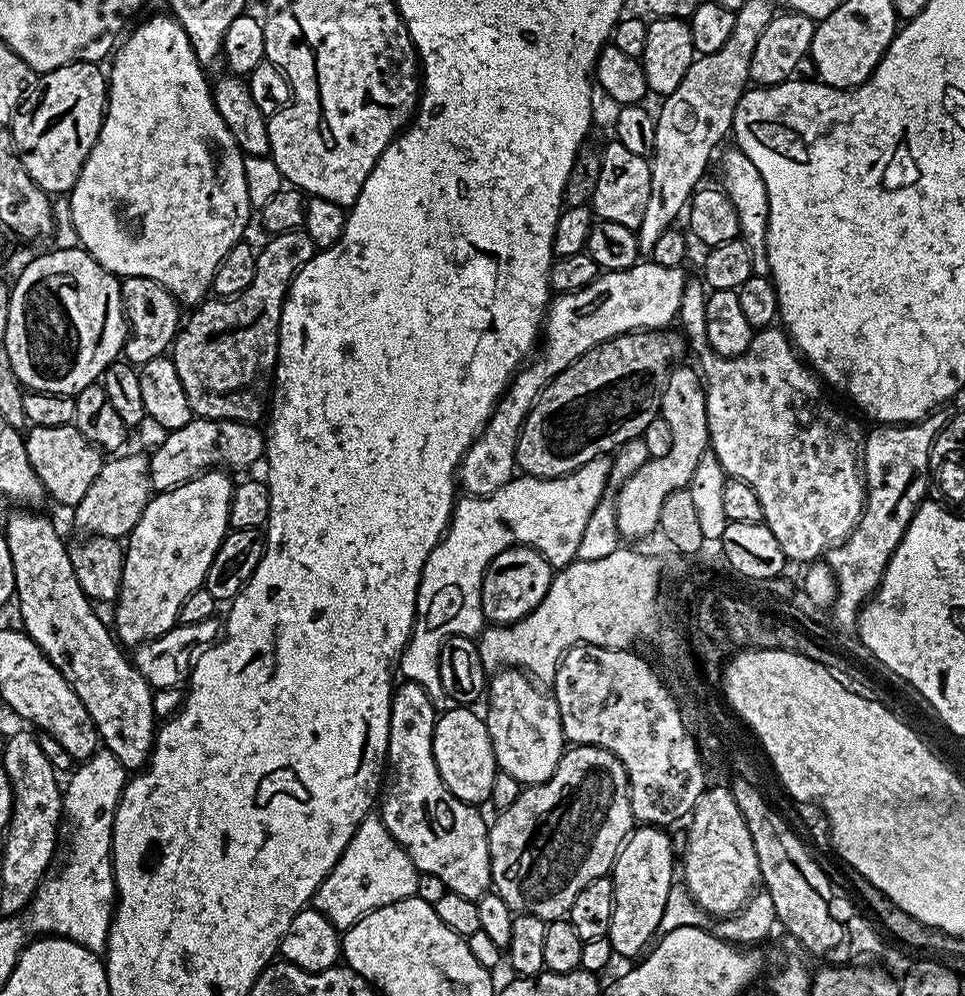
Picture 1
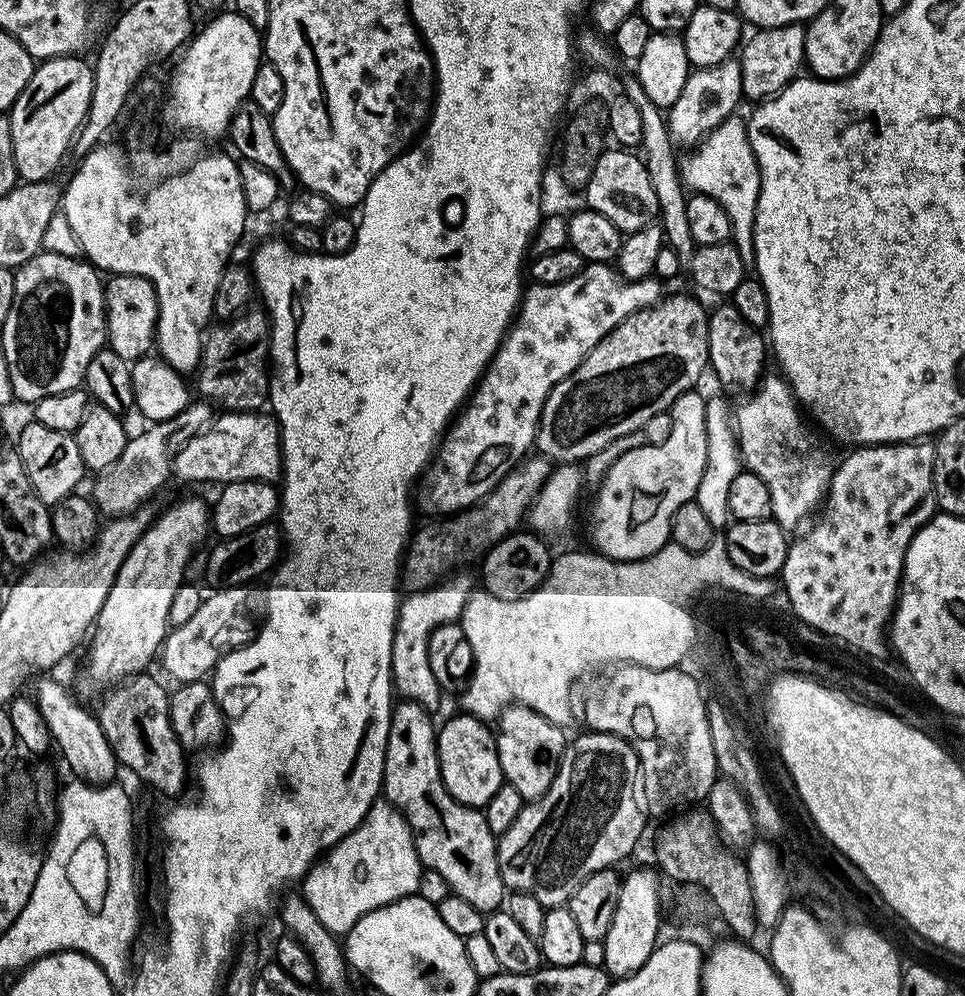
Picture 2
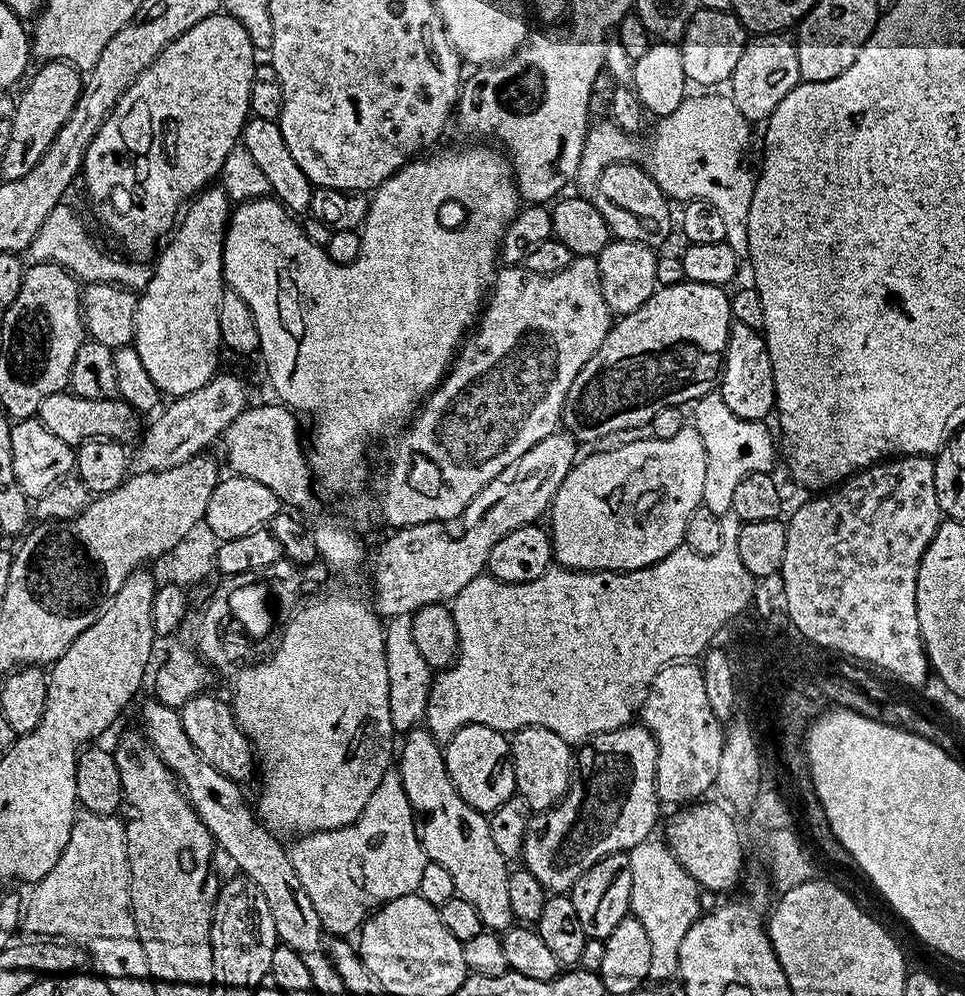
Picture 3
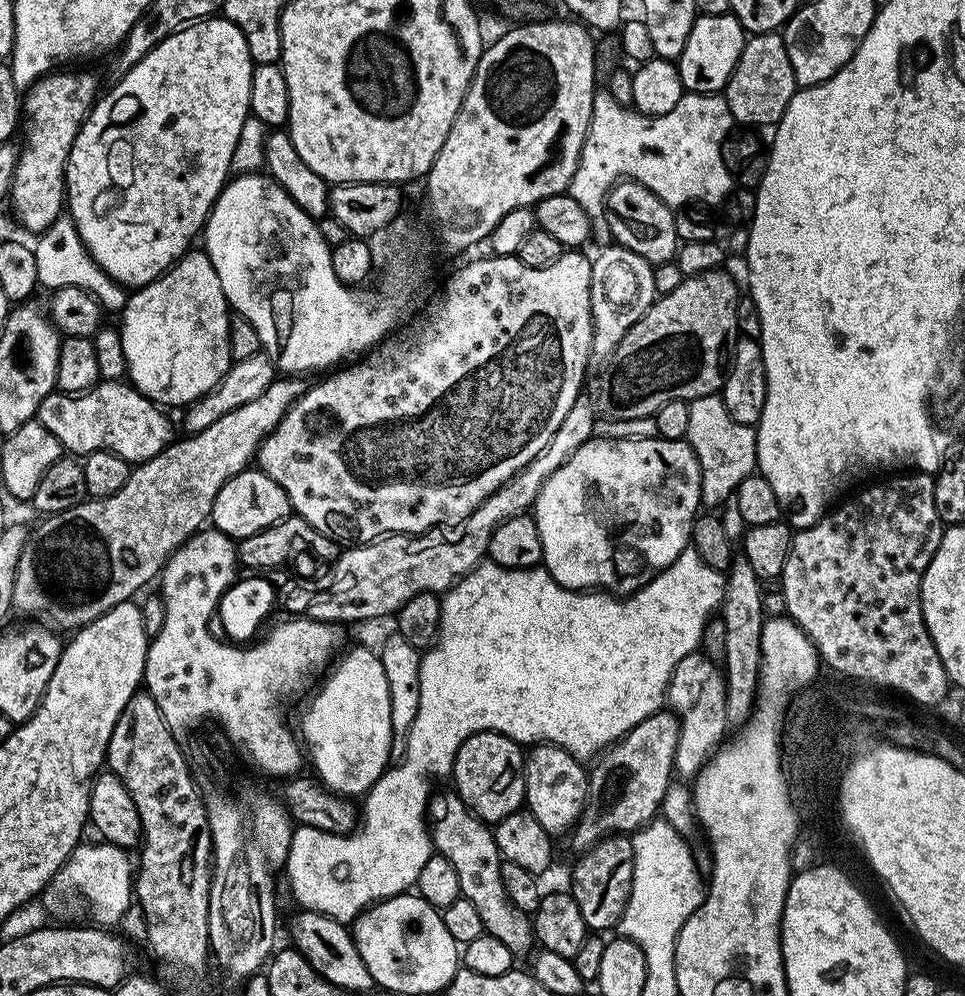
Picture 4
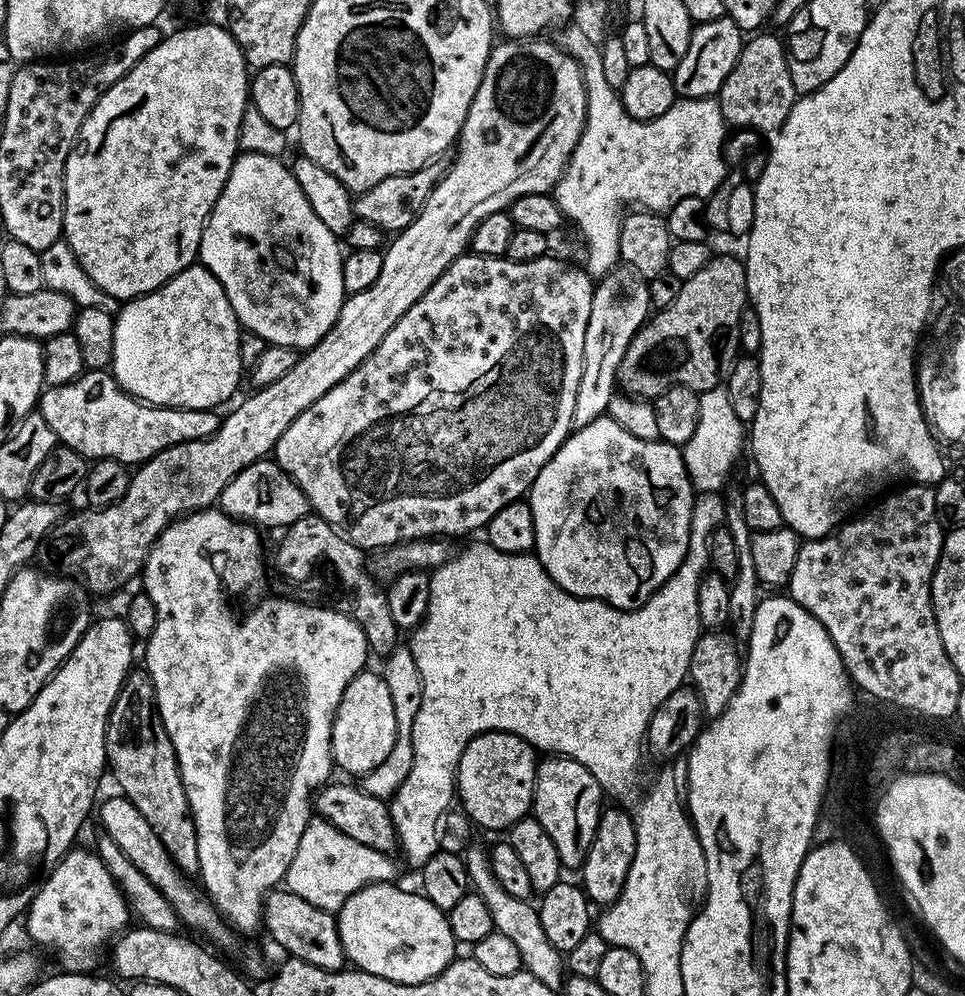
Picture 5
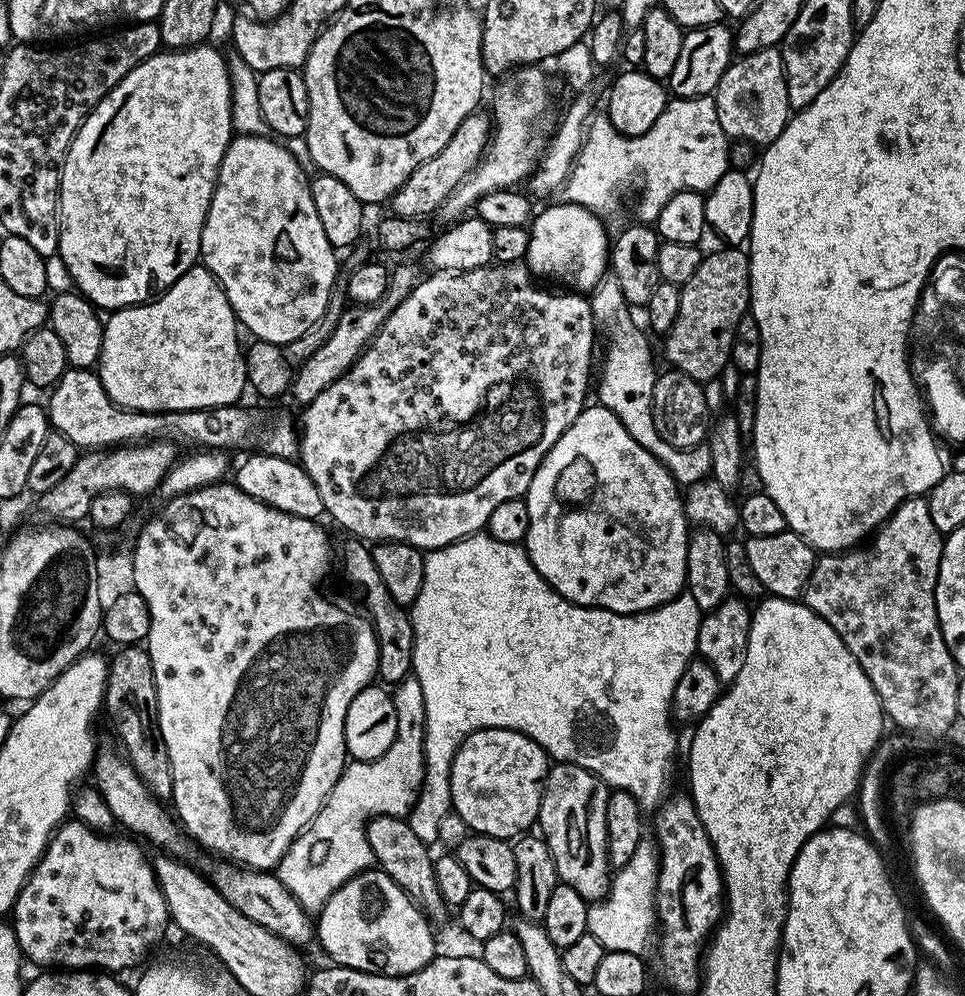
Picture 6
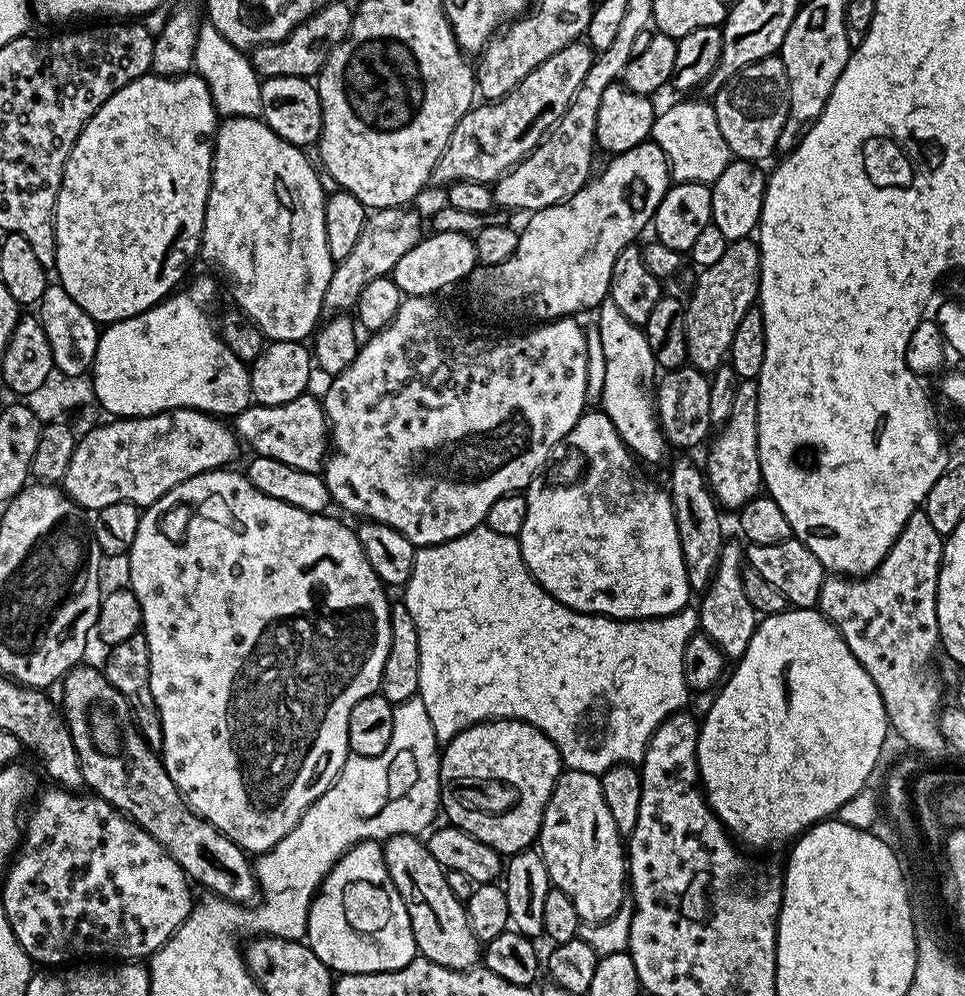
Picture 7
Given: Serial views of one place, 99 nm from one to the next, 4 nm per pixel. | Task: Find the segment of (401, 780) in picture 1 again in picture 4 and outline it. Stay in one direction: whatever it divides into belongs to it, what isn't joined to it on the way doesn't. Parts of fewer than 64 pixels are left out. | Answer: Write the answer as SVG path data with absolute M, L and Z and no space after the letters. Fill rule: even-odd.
M451 794L444 800L444 813L440 821L431 829L433 849L442 858L446 858L458 870L458 886L460 895L465 896L482 917L482 926L487 935L498 938L511 950L513 957L520 958L528 951L533 951L536 944L536 935L532 932L531 915L522 910L506 894L506 886L502 882L500 869L502 857L493 829L481 820L459 795ZM532 948L532 949L531 949Z

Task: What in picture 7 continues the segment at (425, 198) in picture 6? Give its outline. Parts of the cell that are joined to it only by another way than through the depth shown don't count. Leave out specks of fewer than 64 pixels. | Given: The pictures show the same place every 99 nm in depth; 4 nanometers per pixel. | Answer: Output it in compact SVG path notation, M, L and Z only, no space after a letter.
M583 39L562 46L558 54L550 54L542 66L530 70L522 82L503 100L480 102L469 108L468 113L454 126L450 142L438 158L432 180L447 186L458 180L491 185L509 168L534 151L541 140L560 121L570 102L578 94L593 64L594 49Z

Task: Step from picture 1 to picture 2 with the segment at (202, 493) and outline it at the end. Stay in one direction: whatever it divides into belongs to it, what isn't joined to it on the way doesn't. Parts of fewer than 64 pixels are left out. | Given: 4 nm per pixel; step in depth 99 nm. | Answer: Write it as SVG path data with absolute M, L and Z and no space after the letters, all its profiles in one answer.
M180 500L173 508L168 508L160 517L153 519L148 529L138 538L138 542L130 550L130 554L122 562L118 574L114 578L114 586L110 586L110 594L106 594L106 602L102 602L102 610L90 632L92 645L88 648L88 661L84 664L84 672L88 680L99 690L108 690L113 686L139 676L152 659L157 659L165 636L169 633L168 615L170 602L178 591L178 586L185 583L184 571L192 560L192 551L210 532L210 508L200 500Z

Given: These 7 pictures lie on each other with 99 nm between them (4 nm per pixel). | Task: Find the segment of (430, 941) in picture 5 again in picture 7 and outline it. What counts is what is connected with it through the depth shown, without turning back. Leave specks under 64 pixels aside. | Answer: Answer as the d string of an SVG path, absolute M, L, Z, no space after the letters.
M364 840L361 844L354 844L351 848L347 848L342 854L342 858L338 858L338 862L325 874L324 880L321 882L320 888L316 892L316 897L312 899L312 905L308 911L308 934L306 943L308 947L314 950L314 954L318 954L318 958L321 962L336 974L343 974L345 972L349 972L350 974L397 972L398 970L402 970L402 966L406 966L410 961L417 959L418 953L416 943L414 942L414 930L410 926L410 914L406 914L406 906L402 902L402 894L398 894L398 890L386 870L383 847L381 847L376 840Z

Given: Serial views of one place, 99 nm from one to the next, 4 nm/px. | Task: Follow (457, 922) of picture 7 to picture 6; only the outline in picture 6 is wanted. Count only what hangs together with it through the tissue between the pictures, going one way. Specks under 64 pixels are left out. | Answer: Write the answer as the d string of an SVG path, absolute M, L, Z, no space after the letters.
M374 816L364 833L379 871L385 872L420 907L429 921L439 926L450 915L450 909L442 894L438 894L438 882L434 882L434 856L428 853L431 852L429 845L424 844L418 834L414 834L407 819L398 816Z

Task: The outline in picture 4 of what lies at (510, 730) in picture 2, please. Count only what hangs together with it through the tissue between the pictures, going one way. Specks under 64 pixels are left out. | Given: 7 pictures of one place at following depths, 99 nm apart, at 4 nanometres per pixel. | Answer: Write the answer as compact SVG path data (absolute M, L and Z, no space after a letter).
M538 744L529 747L524 761L524 804L527 811L542 822L550 834L567 833L575 828L584 809L588 793L588 773L585 765L557 744Z

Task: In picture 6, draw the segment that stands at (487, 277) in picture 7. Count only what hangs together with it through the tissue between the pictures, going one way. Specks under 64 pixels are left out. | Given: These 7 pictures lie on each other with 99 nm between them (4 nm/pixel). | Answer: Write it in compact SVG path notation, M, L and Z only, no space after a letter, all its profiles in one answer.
M559 203L552 204L549 208L542 209L541 212L539 209L531 221L530 246L526 257L528 269L545 281L557 280L560 283L557 285L563 286L565 289L581 294L591 293L610 268L610 232L608 236L607 230L604 229L605 221L590 210L577 204Z

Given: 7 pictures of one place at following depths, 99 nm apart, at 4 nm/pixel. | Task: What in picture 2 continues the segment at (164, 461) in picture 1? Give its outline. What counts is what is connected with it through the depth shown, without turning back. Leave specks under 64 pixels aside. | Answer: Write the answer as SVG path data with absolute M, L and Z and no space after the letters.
M263 411L230 412L217 415L178 454L172 463L172 476L184 484L216 484L223 486L247 480L276 482L281 479L280 426Z

